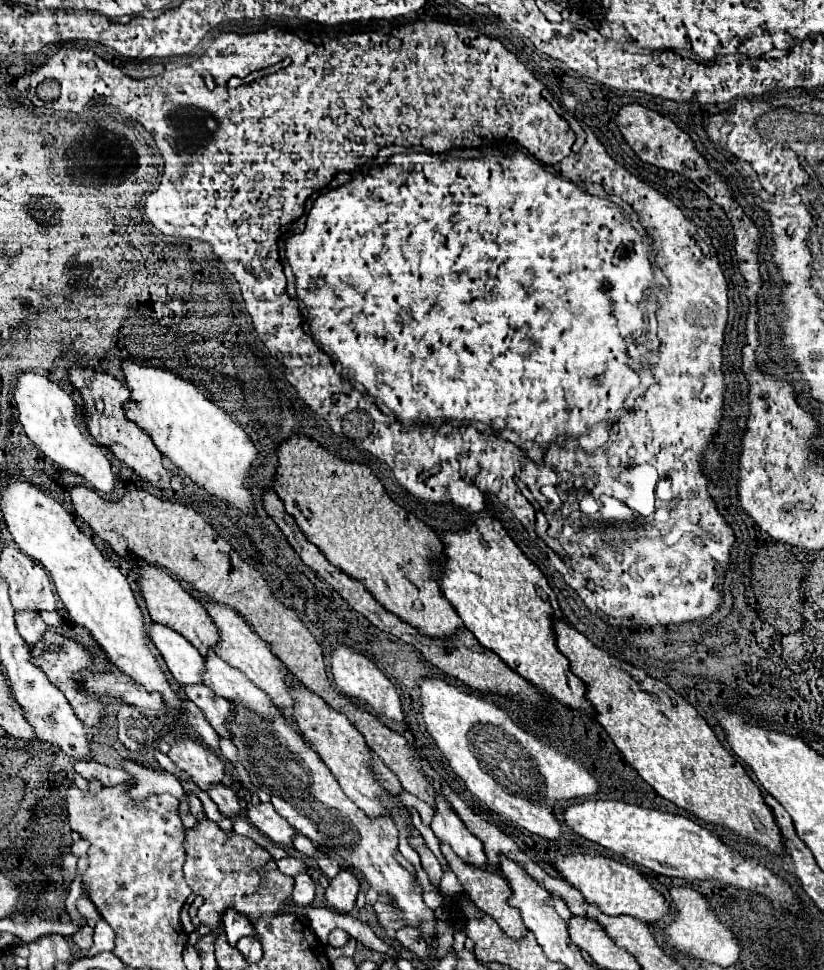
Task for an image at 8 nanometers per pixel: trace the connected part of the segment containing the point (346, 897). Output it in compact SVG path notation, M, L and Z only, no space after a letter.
M342 870L336 878L330 880L330 886L326 888L326 904L332 910L348 914L356 904L358 892L360 892L358 878L352 872Z

